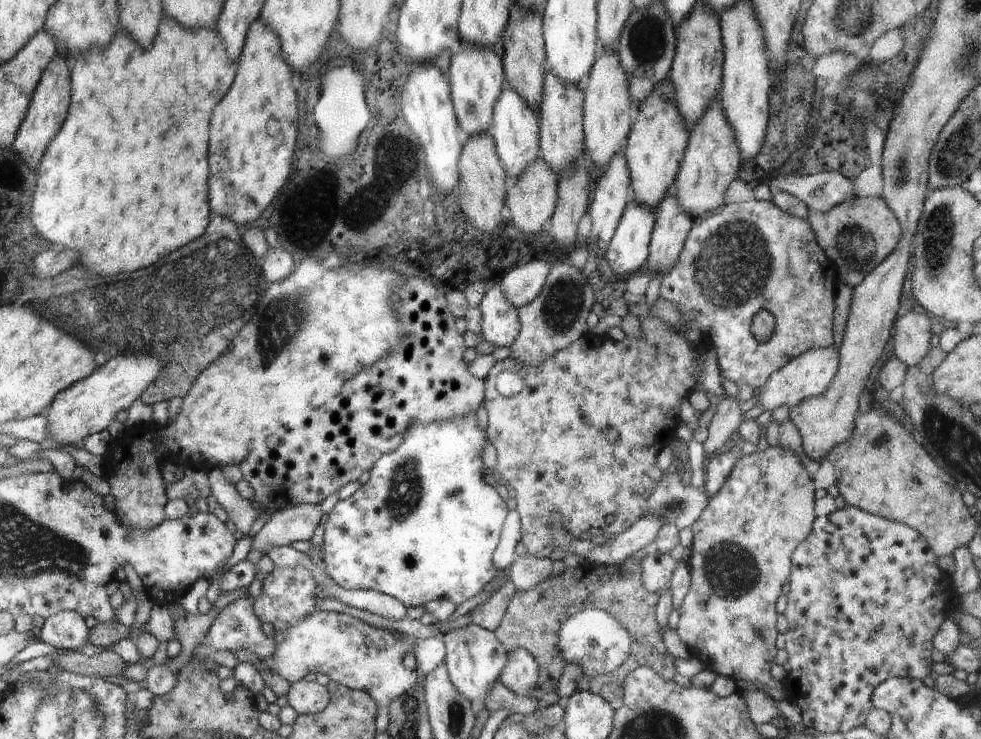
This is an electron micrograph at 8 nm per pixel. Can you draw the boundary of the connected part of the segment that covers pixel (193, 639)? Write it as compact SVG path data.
M213 606L207 614L195 616L188 613L187 616L175 621L175 635L176 640L181 643L181 651L166 662L166 666L173 673L178 674L186 663L191 662L195 648L205 642L205 634L221 610Z

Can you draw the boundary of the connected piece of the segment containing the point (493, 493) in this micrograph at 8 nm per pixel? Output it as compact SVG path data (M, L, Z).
M470 411L467 415L442 422L412 423L404 435L403 442L392 452L383 454L376 464L369 470L369 480L360 486L351 496L340 499L331 512L325 517L324 558L327 574L338 586L352 590L375 590L379 593L390 595L404 604L406 608L423 606L430 600L446 598L457 606L479 595L485 590L496 574L492 557L499 543L499 536L503 529L505 518L508 514L506 501L500 497L494 487L484 481L485 465L482 463L482 451L486 446L487 433L479 425L476 413Z

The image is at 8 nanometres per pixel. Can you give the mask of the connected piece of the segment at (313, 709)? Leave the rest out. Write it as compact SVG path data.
M297 680L289 686L288 706L299 715L315 715L322 712L330 702L331 694L318 681Z

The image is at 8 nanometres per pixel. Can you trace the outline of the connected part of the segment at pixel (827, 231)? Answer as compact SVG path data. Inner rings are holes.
M850 195L828 212L809 210L807 221L820 248L839 271L848 269L866 275L891 254L902 234L892 209L882 197L858 198Z

